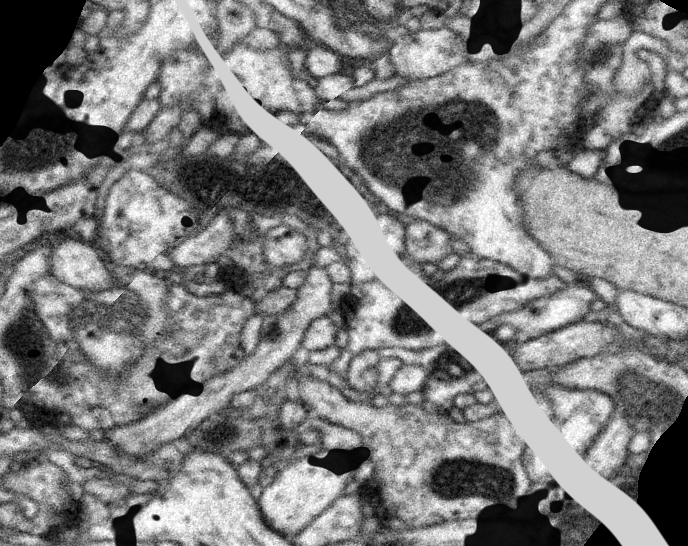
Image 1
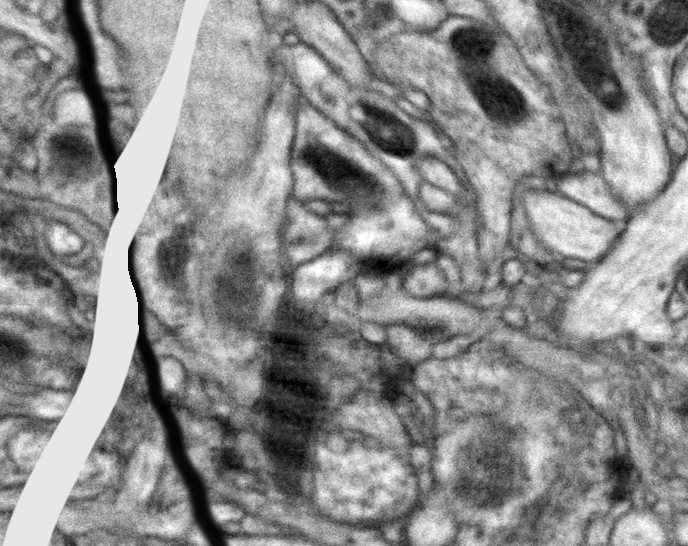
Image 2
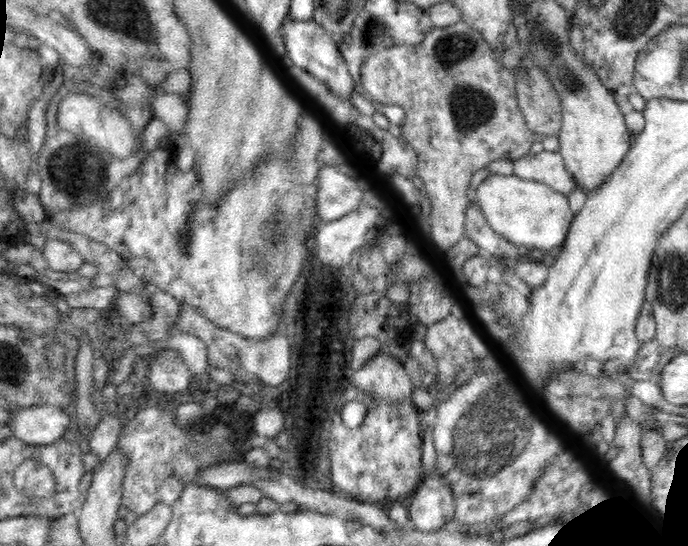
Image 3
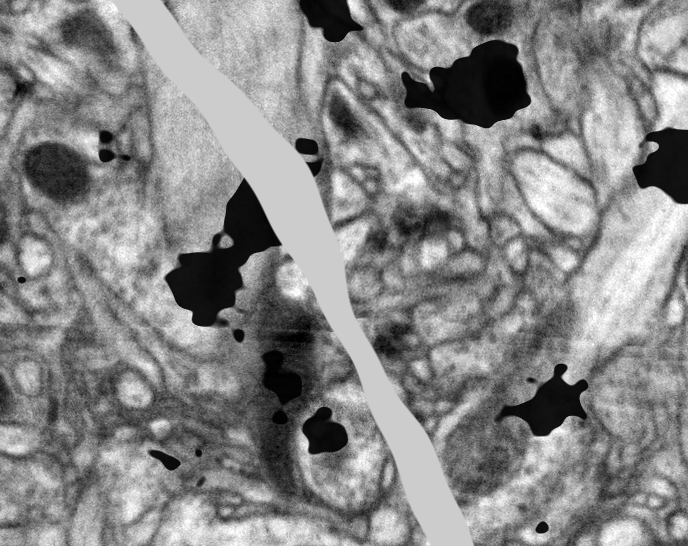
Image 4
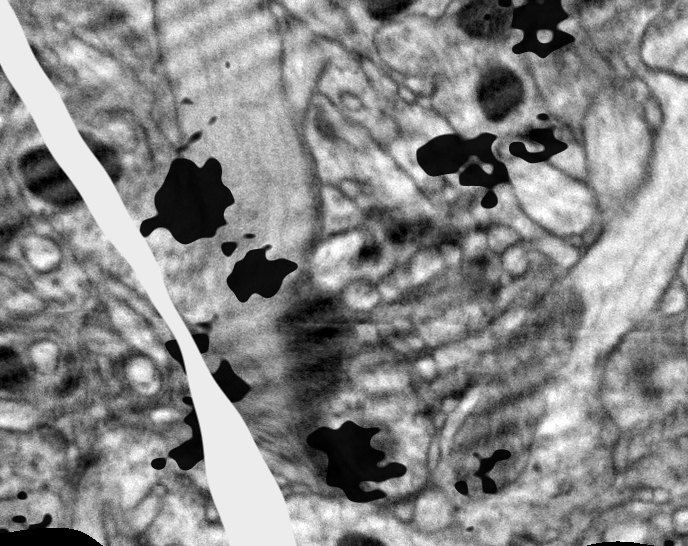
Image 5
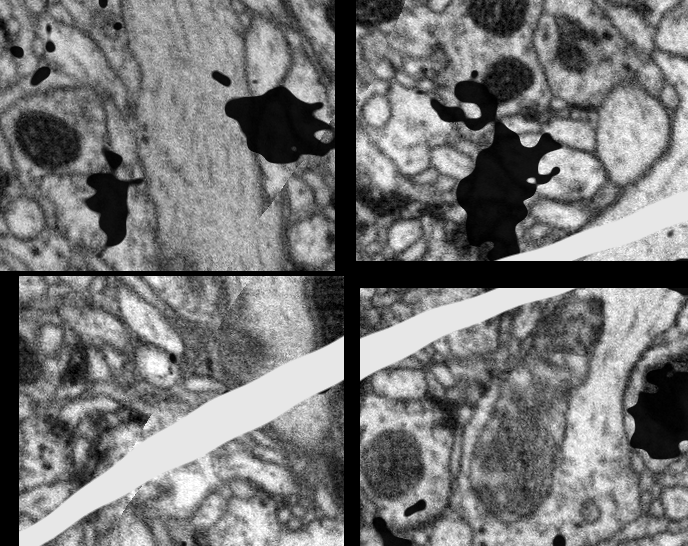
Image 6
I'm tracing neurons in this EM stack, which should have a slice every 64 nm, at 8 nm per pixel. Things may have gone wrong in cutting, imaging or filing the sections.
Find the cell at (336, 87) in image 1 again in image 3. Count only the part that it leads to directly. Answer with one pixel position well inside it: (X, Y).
(195, 350)

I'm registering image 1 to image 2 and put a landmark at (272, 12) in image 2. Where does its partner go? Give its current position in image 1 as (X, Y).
(629, 300)

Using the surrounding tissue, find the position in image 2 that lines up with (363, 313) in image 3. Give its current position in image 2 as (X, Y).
(339, 350)

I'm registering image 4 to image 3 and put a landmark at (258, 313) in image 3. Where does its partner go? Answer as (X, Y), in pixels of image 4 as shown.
(210, 338)

